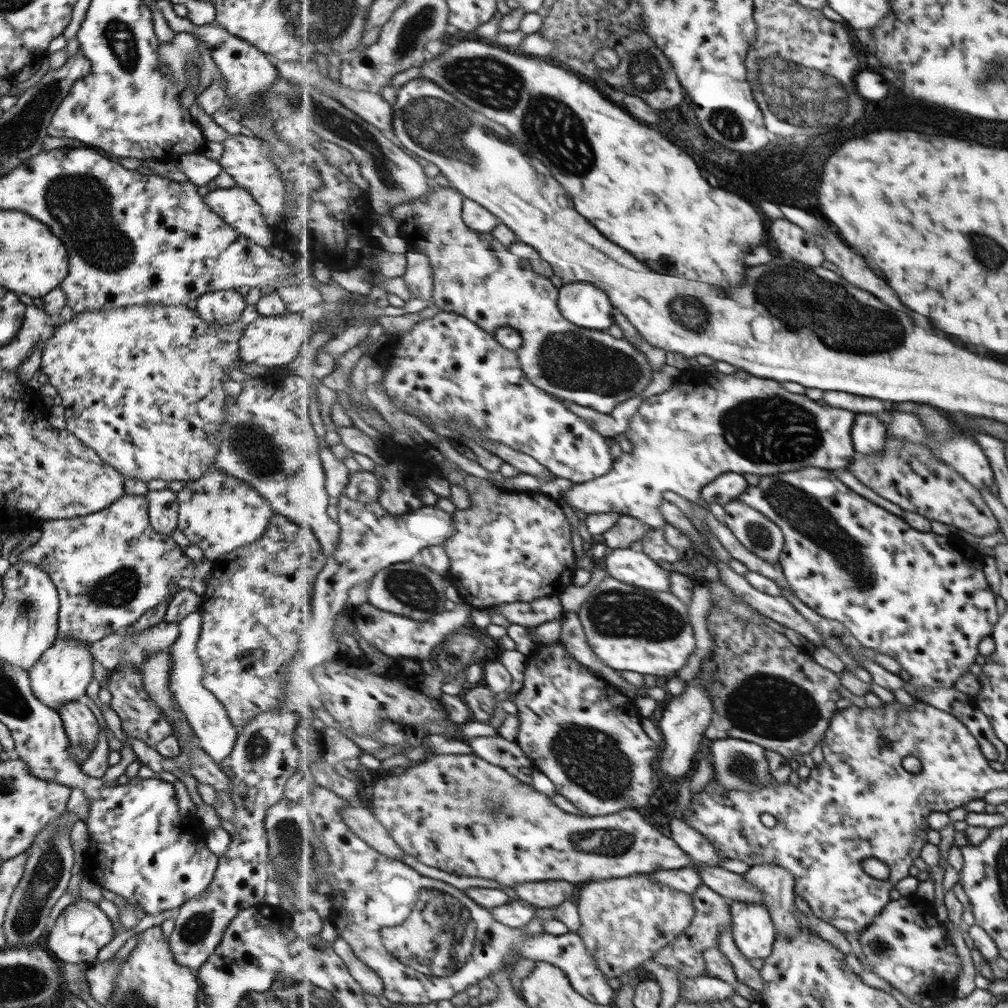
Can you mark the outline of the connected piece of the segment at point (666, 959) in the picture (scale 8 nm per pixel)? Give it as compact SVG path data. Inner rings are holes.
M702 884L698 891L692 894L692 897L697 912L691 927L672 945L668 944L654 956L657 962L675 967L684 978L708 975L708 965L703 952L706 948L717 947L720 934L723 931L731 931L733 924L731 901L709 888L709 885Z

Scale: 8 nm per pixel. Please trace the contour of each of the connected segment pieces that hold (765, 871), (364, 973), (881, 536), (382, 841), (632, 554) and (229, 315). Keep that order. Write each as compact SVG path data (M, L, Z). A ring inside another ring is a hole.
M756 864L742 875L765 893L765 905L772 914L777 932L792 937L805 929L795 913L797 881L788 868L776 864Z
M332 935L332 937L337 954L345 961L345 964L348 964L350 972L364 988L365 993L371 993L375 996L384 994L385 983L379 974L353 954L349 942L345 942L337 935Z
M805 468L799 472L783 472L783 474L774 473L775 476L763 476L761 481L750 486L741 496L740 501L765 513L773 522L776 522L784 532L786 543L780 556L780 567L785 573L787 582L796 594L807 606L816 610L821 616L838 620L861 642L865 648L872 648L873 651L880 654L887 654L895 658L903 670L909 673L912 683L919 687L929 687L929 689L952 688L957 684L957 680L967 673L967 666L973 664L977 656L977 644L982 639L992 635L993 624L997 620L995 614L995 598L983 578L981 572L982 563L975 561L974 558L966 557L963 552L956 549L955 545L935 533L921 532L913 528L902 516L897 516L885 510L881 506L859 496L853 492L849 486L846 486L837 478L837 474L821 468Z
M349 805L340 812L344 821L353 832L365 839L374 849L380 853L390 856L395 860L403 860L403 855L407 854L391 836L391 833L377 820L374 811L366 807L354 807Z
M615 548L599 562L621 582L657 592L669 592L669 571L647 553L632 548Z
M224 289L199 296L193 303L194 311L209 324L229 324L240 317L245 308L244 297L235 289Z

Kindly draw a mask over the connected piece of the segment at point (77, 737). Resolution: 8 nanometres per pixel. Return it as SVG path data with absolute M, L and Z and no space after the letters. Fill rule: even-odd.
M83 700L59 705L55 712L59 714L69 745L88 746L96 742L99 726Z

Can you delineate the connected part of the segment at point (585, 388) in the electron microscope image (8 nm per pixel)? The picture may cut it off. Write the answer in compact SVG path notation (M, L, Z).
M434 183L432 186L436 191L423 200L393 207L392 219L398 224L400 235L409 239L409 249L419 247L431 258L435 276L435 305L442 311L469 317L493 335L501 326L516 329L522 337L522 344L516 353L528 379L563 401L571 401L606 415L613 414L618 404L637 396L653 382L652 364L635 344L608 331L583 328L567 320L560 309L560 288L555 288L549 277L537 274L531 269L528 259L513 254L497 237L471 230L463 220L462 208L466 197L459 190L451 186L441 188Z

